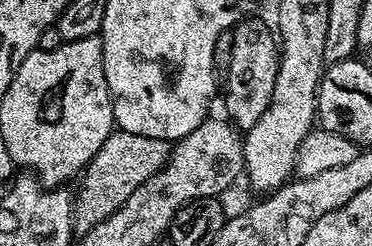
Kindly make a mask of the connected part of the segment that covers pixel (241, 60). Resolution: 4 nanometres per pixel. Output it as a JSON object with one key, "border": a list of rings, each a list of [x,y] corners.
{"border":[[[243,18],[238,24],[235,24],[230,32],[230,45],[232,46],[232,58],[230,59],[230,68],[224,74],[226,80],[226,112],[231,124],[239,130],[249,130],[260,122],[260,114],[268,110],[268,102],[272,102],[272,86],[276,82],[278,73],[278,57],[280,55],[280,44],[276,39],[275,33],[262,20],[255,18]]]}

